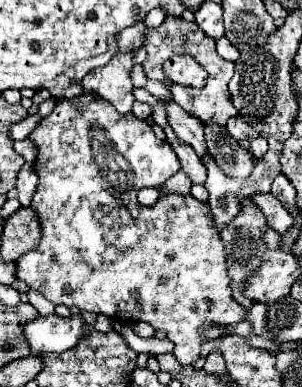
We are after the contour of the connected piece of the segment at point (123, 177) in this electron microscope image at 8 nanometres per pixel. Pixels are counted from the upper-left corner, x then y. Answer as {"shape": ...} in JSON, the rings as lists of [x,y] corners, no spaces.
{"shape":[[[82,90],[72,100],[58,100],[52,114],[40,120],[40,124],[30,132],[28,140],[34,142],[36,148],[38,148],[38,158],[34,162],[34,170],[38,174],[38,190],[32,198],[32,210],[36,212],[36,216],[40,220],[42,236],[40,236],[40,242],[34,250],[26,252],[22,258],[16,260],[18,280],[24,280],[30,288],[38,290],[40,294],[44,294],[54,304],[78,306],[80,310],[106,314],[110,318],[124,320],[124,322],[148,322],[150,326],[154,326],[154,330],[166,332],[168,340],[174,342],[174,346],[176,346],[174,356],[176,356],[176,360],[180,360],[180,364],[194,364],[198,360],[200,344],[204,340],[200,336],[200,330],[202,330],[204,324],[210,324],[210,322],[214,322],[214,324],[236,324],[236,322],[244,320],[246,308],[240,306],[232,298],[232,288],[230,288],[230,278],[228,278],[228,268],[226,268],[226,256],[224,256],[224,250],[222,250],[222,240],[220,240],[220,236],[214,228],[210,214],[208,214],[208,206],[204,202],[194,200],[190,194],[184,194],[184,196],[182,194],[166,194],[166,196],[160,196],[154,206],[142,206],[136,200],[138,190],[158,188],[166,178],[170,178],[172,174],[176,174],[182,168],[182,164],[180,164],[176,152],[172,150],[172,146],[164,140],[158,140],[156,134],[152,132],[152,126],[146,120],[138,120],[134,114],[118,114],[116,108],[112,108],[112,104],[108,104],[104,98],[100,98],[94,92]]]}

